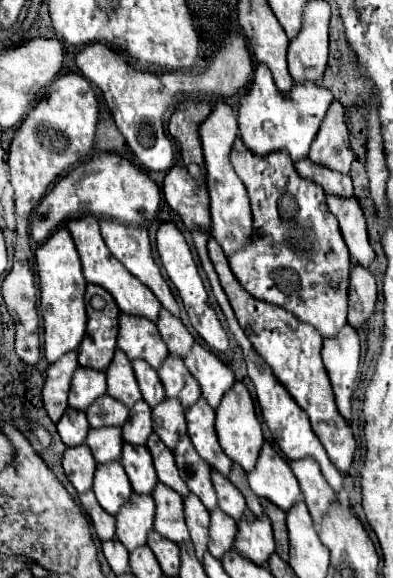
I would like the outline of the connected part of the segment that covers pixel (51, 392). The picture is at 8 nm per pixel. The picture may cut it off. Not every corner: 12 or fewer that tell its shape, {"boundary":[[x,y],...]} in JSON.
{"boundary":[[68,351],[46,371],[44,409],[56,423],[68,407],[76,351]]}

